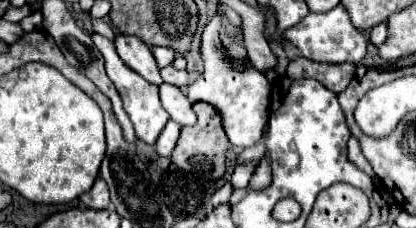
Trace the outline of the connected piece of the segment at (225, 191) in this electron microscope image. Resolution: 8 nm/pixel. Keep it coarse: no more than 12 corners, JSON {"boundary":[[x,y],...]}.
{"boundary":[[223,184],[211,198],[213,208],[225,204],[233,194],[231,184]]}

